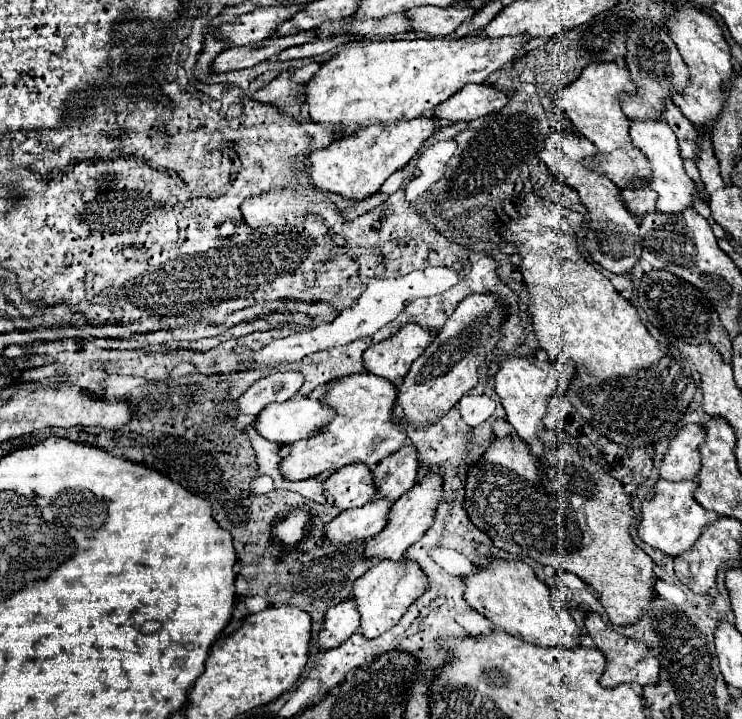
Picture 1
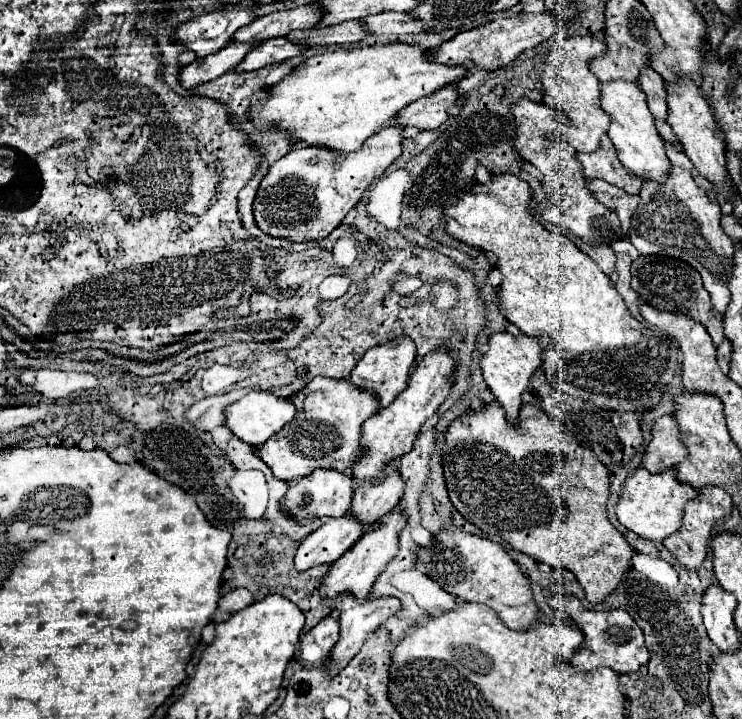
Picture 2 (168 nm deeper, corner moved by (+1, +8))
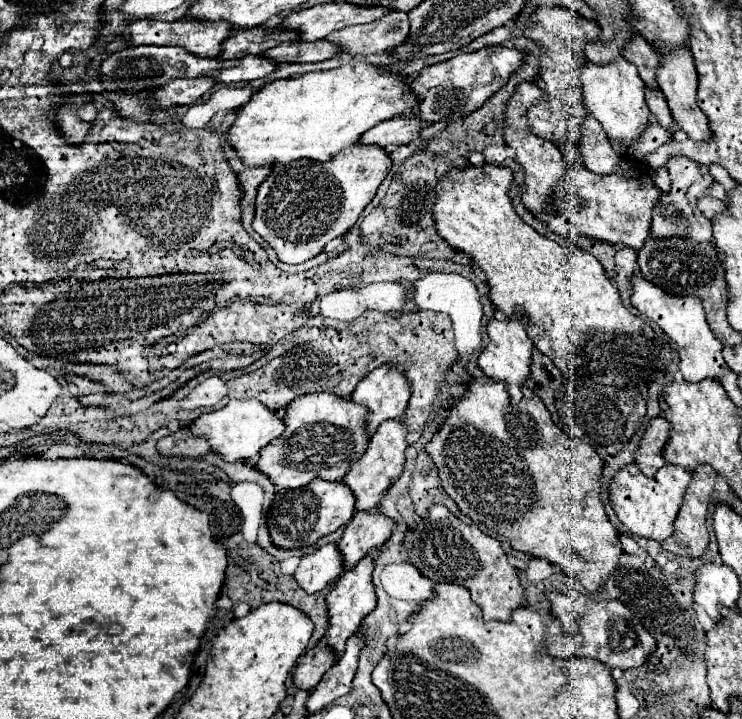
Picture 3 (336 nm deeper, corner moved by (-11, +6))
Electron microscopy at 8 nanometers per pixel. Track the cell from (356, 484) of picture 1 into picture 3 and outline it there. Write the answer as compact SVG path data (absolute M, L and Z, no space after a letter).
M316 478L304 488L278 492L268 514L268 530L272 542L280 548L314 546L318 538L344 526L352 518L354 508L356 508L356 498L344 482L326 482L322 478Z

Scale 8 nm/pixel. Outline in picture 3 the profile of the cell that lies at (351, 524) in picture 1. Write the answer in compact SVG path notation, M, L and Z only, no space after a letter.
M324 544L312 554L302 556L300 566L296 568L296 580L308 592L320 592L332 584L344 572L344 556L338 544Z

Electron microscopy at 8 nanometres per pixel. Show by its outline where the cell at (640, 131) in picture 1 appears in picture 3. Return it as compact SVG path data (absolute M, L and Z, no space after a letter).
M618 58L616 62L604 66L588 62L580 74L580 82L584 88L584 100L590 114L602 124L608 138L612 138L622 148L630 148L632 144L636 144L642 132L650 128L650 110L644 98L646 84L640 80L636 66L628 64L628 60Z

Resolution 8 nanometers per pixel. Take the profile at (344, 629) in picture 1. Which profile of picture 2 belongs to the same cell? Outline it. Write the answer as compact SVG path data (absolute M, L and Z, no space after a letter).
M332 616L324 618L318 626L314 626L310 632L304 634L304 638L300 640L298 652L296 652L296 660L300 662L302 668L316 668L322 666L328 660L328 654L332 650L332 646L338 640L338 620L334 620Z

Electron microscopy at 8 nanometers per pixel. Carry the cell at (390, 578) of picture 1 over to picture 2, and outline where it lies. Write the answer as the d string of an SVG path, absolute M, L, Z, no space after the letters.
M346 596L342 598L342 612L340 612L340 638L336 642L336 646L332 648L330 652L330 658L328 658L328 676L336 676L356 654L358 650L362 648L366 636L370 632L374 632L378 626L384 624L384 620L388 616L392 616L396 610L400 608L400 602L398 598L366 598L366 600L358 600L358 598L352 598L352 596Z

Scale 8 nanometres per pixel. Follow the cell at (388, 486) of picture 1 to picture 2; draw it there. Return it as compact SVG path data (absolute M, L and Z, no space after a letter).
M398 460L388 464L386 476L378 486L370 486L372 482L362 482L354 490L352 506L348 512L360 518L364 526L378 522L378 518L382 518L384 514L392 512L398 506L404 494L404 482L398 474L398 464L400 464Z

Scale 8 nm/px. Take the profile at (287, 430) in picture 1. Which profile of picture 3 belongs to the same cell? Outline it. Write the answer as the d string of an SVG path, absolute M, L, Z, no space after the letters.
M248 398L248 400L230 400L224 408L214 410L210 414L202 414L190 424L190 428L196 436L208 438L212 450L224 456L226 460L240 460L240 458L250 460L260 452L260 448L280 438L286 426L284 420L278 416L278 412L260 404L260 400L256 398Z

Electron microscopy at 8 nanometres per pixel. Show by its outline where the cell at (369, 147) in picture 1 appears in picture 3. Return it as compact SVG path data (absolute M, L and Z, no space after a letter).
M356 144L352 148L346 148L346 152L336 156L336 160L328 160L324 164L316 160L294 160L292 164L274 168L274 174L270 174L260 184L260 192L256 198L256 218L252 222L254 230L276 250L282 262L286 264L306 262L320 254L330 240L334 240L336 236L344 236L356 224L360 212L372 202L390 166L392 160L382 146Z

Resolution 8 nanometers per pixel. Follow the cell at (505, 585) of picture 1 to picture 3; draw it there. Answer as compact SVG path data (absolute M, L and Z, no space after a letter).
M432 506L416 530L404 538L404 552L410 562L430 580L438 584L460 584L478 600L484 620L510 622L512 612L526 602L526 590L520 584L516 568L508 562L502 544L484 534L478 526L460 522L448 508Z

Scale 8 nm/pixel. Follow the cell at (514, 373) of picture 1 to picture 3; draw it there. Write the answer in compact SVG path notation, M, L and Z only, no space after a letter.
M516 316L510 318L510 322L492 320L488 324L488 338L490 338L490 342L486 344L486 348L478 356L478 366L494 382L502 382L508 388L508 394L512 398L510 402L514 406L518 406L520 400L522 400L522 386L530 376L530 360L532 360L534 342L528 336L526 326L522 324L522 320L516 320Z

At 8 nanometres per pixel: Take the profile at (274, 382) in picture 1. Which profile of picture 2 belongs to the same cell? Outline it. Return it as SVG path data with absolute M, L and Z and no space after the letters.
M256 388L234 390L234 392L228 392L228 394L222 394L222 396L208 396L208 398L200 400L198 404L191 406L185 418L194 428L198 428L202 432L212 432L218 424L224 422L222 408L236 402L240 396L244 396L250 390L256 390Z

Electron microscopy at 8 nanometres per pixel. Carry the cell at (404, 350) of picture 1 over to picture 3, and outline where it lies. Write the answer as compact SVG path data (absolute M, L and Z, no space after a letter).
M382 364L376 370L372 370L352 392L352 400L366 406L370 410L368 414L368 432L376 432L378 426L384 420L392 420L392 418L400 418L406 408L408 408L408 400L410 400L410 380L406 378L404 372L400 372L400 368L396 368L396 364Z

